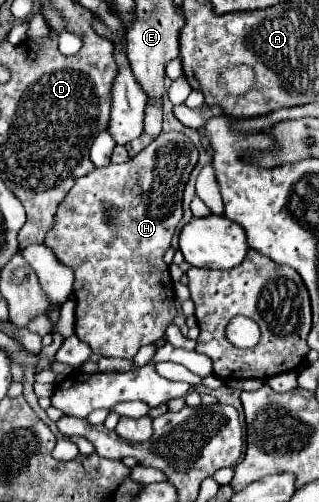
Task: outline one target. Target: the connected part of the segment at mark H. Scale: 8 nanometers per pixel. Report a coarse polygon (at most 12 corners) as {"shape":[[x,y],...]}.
{"shape":[[197,147],[81,177],[45,237],[75,335],[133,359],[177,307],[163,255]]}

